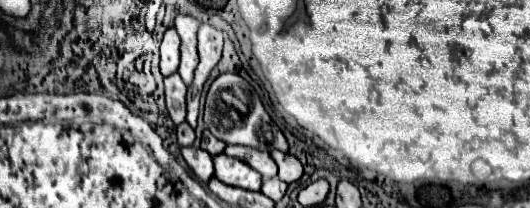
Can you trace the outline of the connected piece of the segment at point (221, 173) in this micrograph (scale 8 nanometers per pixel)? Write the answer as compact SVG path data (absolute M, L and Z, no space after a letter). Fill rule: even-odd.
M220 153L214 157L214 171L216 171L214 177L218 177L218 181L222 181L226 185L234 185L234 187L250 189L250 191L260 191L262 177L238 159L230 159L224 153Z

